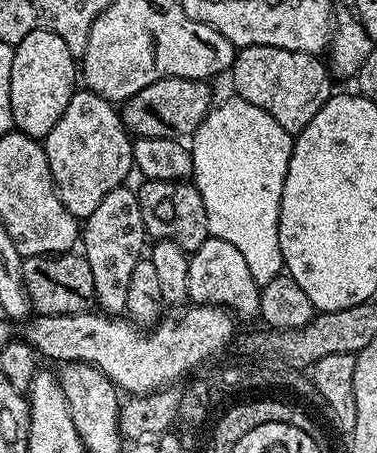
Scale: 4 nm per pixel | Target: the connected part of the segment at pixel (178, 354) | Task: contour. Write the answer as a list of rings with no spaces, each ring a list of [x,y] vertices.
[[[209,304],[194,308],[176,325],[160,324],[154,330],[156,333],[147,338],[130,320],[114,319],[95,311],[75,316],[39,315],[34,319],[36,321],[27,329],[25,341],[35,346],[36,354],[43,356],[44,353],[58,363],[86,363],[102,371],[127,395],[146,395],[162,390],[170,384],[169,381],[194,370],[198,359],[208,350],[216,349],[219,344],[231,341],[233,337],[232,316],[226,310]]]

